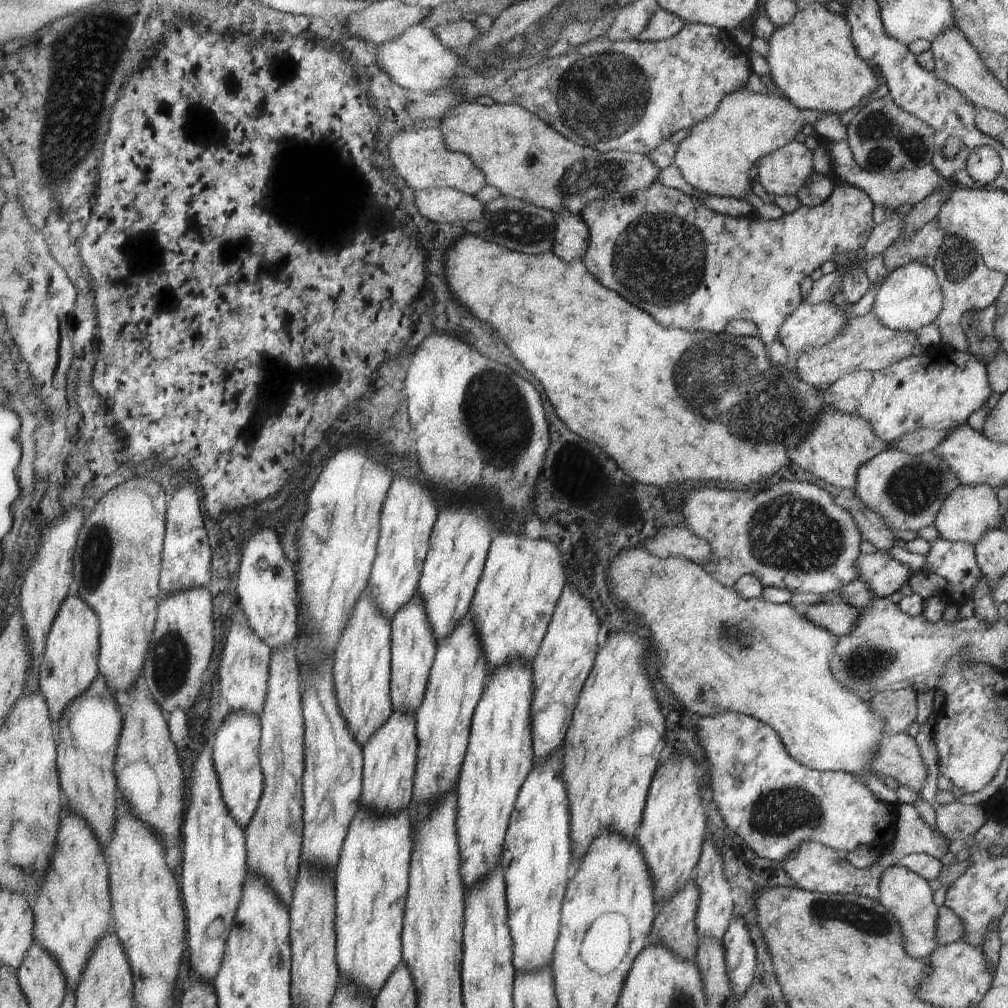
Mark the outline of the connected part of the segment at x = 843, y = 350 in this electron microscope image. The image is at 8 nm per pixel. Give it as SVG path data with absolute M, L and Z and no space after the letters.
M873 310L865 316L857 316L845 322L843 330L827 344L802 349L795 360L795 374L801 382L815 386L815 390L826 390L833 382L852 371L874 372L883 370L903 358L910 356L913 348L919 344L914 332L891 330L883 326Z

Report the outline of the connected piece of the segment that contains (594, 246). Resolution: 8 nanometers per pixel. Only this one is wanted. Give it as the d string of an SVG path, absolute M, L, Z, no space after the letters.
M835 181L833 192L829 194L829 198L815 207L800 205L795 212L783 214L777 220L764 220L756 213L749 215L747 218L745 216L743 218L741 216L739 218L731 218L731 216L721 216L721 214L715 214L711 210L707 210L697 198L693 198L681 190L664 186L661 182L655 182L653 186L649 186L649 188L634 194L633 198L597 201L587 205L582 218L589 226L591 244L589 244L589 250L587 250L587 254L582 260L586 263L587 268L591 270L591 274L599 276L599 280L605 286L611 286L611 290L623 294L623 298L627 298L629 302L635 302L635 306L647 310L657 322L663 322L663 312L665 312L665 326L667 328L673 326L673 328L683 328L683 330L691 330L691 332L697 332L697 330L705 332L707 330L707 332L720 334L724 333L725 327L736 319L753 322L758 329L758 338L765 346L767 359L771 364L781 367L787 365L787 348L784 348L783 344L779 342L779 328L785 322L785 318L790 316L801 303L799 284L825 262L833 261L841 254L855 254L859 246L865 245L867 237L874 226L871 217L872 210L872 201L865 192L862 192L859 188Z

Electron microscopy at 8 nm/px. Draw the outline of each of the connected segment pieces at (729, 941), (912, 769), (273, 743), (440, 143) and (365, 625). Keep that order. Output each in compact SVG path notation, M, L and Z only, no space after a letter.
M736 918L721 938L726 952L726 970L734 988L741 997L754 980L754 949L745 922Z
M898 733L881 737L880 750L871 758L869 768L873 774L893 778L916 797L921 792L927 773L922 761L914 738Z
M295 645L272 650L270 682L266 706L263 706L261 759L265 789L258 813L247 830L248 872L263 874L279 892L279 898L290 907L295 880L302 866L304 842L306 770L306 720L302 706L301 670Z
M440 127L426 130L406 128L403 134L391 140L388 151L395 172L415 191L451 188L475 195L481 188L489 186L485 172L475 164L473 158L461 152L454 152L447 146L447 136Z
M369 584L367 589L363 590L353 610L351 622L343 632L334 653L334 684L338 691L339 706L342 707L343 715L350 723L355 738L363 747L379 728L387 724L391 714L394 714L391 697L393 638L391 618L387 618L387 614L383 614L383 610L377 606Z

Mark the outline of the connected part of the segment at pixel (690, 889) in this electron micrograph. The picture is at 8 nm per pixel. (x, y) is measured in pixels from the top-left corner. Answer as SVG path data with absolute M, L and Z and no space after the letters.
M695 880L679 894L657 904L658 917L654 922L651 940L663 942L681 958L694 960L698 949L698 932L695 918L698 914L700 891Z

